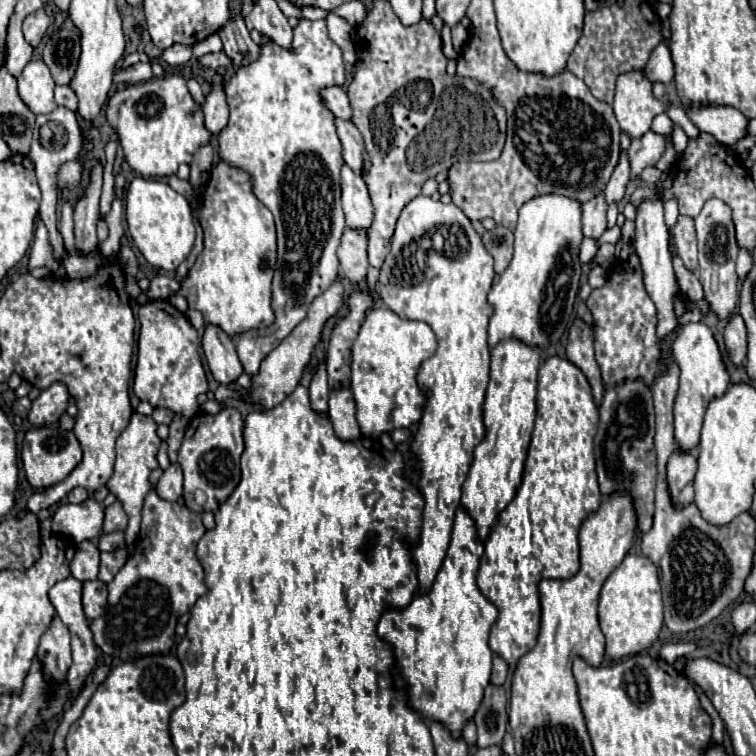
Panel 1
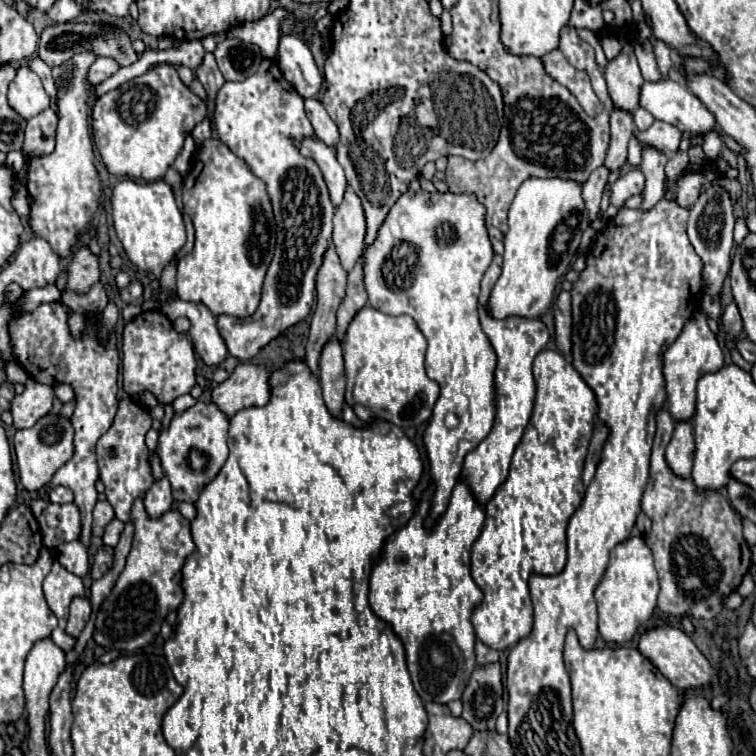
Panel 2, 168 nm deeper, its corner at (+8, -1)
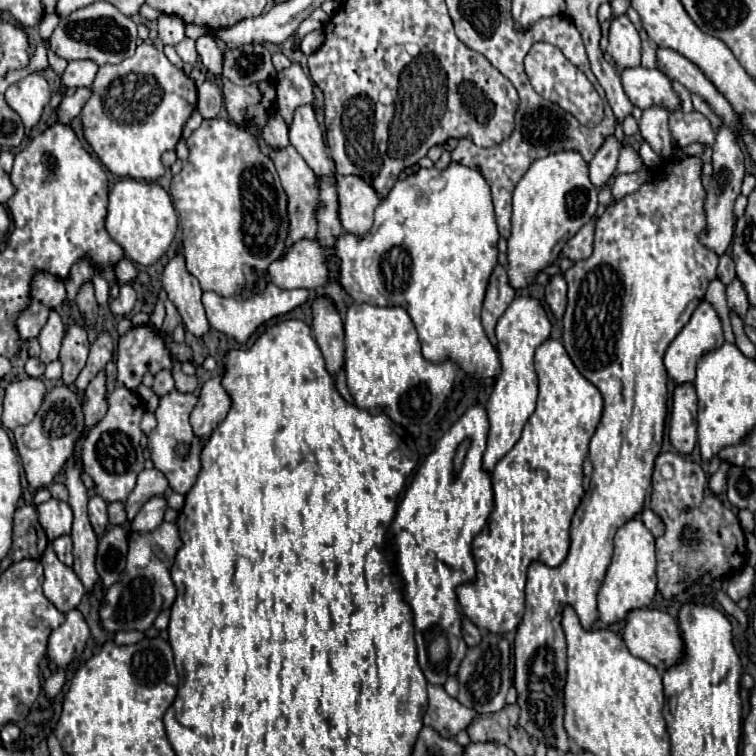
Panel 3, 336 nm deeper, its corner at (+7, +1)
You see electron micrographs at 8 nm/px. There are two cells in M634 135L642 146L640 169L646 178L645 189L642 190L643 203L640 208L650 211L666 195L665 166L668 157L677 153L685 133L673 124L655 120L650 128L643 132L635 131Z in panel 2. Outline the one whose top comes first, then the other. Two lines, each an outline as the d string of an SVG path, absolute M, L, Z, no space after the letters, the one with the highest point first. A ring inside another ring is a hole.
M655 120L650 128L643 132L635 131L634 135L637 136L642 147L652 146L652 148L670 157L677 153L685 133L673 126L673 124Z
M652 146L642 147L640 169L645 175L646 182L645 189L642 190L644 197L640 208L644 211L650 211L666 195L665 166L667 161L668 157L663 152L659 152Z

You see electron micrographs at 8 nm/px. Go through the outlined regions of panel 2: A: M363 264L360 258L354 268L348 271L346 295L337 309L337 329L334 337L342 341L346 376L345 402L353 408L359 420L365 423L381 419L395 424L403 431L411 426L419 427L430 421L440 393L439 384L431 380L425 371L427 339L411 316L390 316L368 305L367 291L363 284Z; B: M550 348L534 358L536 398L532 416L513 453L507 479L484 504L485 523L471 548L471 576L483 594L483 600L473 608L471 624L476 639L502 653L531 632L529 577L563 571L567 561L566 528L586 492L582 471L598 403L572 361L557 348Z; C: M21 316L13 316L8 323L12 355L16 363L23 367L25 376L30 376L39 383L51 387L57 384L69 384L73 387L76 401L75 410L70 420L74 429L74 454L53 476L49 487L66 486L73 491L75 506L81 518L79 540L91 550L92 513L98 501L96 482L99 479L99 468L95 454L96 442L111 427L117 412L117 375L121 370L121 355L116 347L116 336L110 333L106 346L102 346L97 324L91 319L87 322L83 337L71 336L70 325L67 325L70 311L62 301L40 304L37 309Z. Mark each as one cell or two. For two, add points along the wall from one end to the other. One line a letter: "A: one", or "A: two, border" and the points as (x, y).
A: two, border (367, 305), (363, 305), (354, 314), (345, 328), (342, 340)
B: one
C: one

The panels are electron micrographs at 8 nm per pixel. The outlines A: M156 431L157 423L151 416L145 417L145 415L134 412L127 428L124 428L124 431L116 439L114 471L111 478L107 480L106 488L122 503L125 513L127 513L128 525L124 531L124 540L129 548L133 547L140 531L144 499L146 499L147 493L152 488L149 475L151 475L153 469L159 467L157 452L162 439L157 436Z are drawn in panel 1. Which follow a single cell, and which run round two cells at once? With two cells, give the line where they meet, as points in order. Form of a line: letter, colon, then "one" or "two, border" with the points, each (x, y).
A: one

